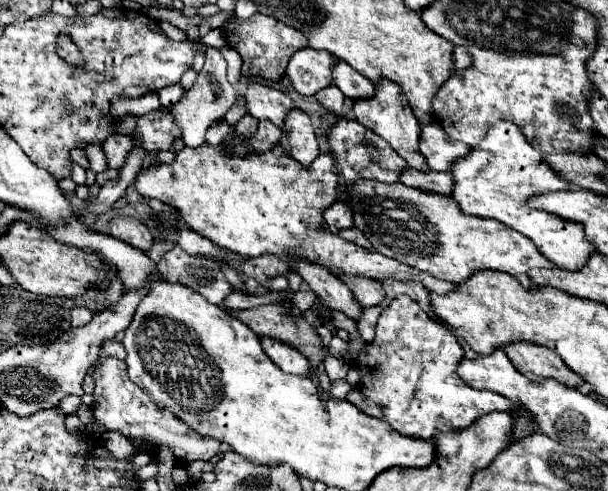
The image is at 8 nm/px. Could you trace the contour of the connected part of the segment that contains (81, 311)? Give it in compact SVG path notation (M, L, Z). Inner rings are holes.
M74 307L72 309L72 327L80 327L92 319L92 311L86 307Z

